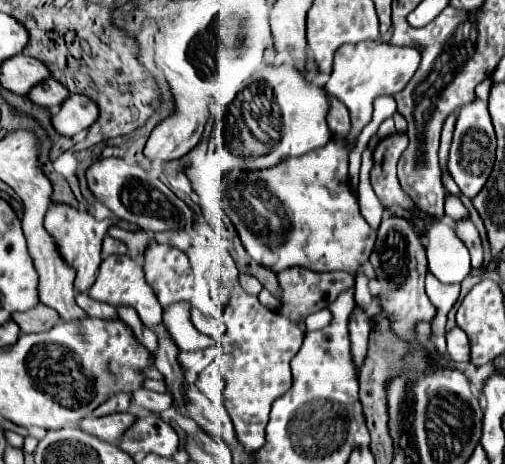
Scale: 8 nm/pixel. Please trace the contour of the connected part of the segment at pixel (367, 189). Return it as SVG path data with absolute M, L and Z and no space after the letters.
M366 147L362 155L362 167L360 167L360 183L358 183L358 203L360 203L360 213L368 221L372 229L378 229L384 207L380 199L376 197L372 185L370 185L370 169L372 169L372 151Z

